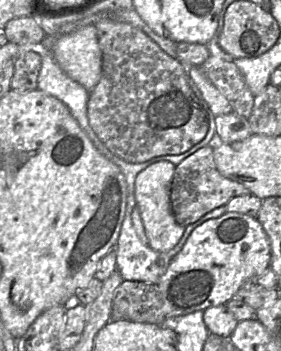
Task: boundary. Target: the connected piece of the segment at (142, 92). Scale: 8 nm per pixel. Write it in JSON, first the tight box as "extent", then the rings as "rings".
{"extent":[88,17,209,163],"rings":[[[102,17],[95,24],[102,52],[102,75],[89,93],[88,121],[104,145],[128,163],[143,163],[162,155],[178,155],[199,143],[209,129],[204,105],[198,102],[185,78],[185,65],[166,54],[140,29],[129,23]]]}

